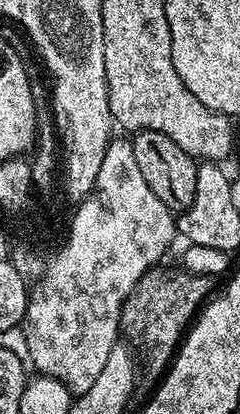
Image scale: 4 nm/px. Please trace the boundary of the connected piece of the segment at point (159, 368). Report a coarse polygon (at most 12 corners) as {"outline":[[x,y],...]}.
{"outline":[[146,271],[119,327],[155,378],[211,296],[208,275]]}

